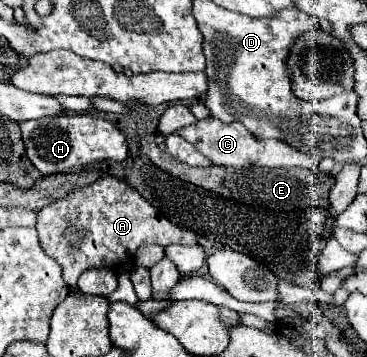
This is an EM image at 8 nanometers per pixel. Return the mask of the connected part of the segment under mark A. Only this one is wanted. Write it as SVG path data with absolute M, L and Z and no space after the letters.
M113 175L97 179L89 187L75 189L65 199L59 199L37 213L37 233L43 251L53 257L63 267L63 279L73 287L83 271L89 269L109 269L113 273L121 271L121 263L135 269L137 249L143 245L197 245L197 237L189 229L181 229L165 219L151 203L147 203L133 187L129 187L123 179L115 179Z

